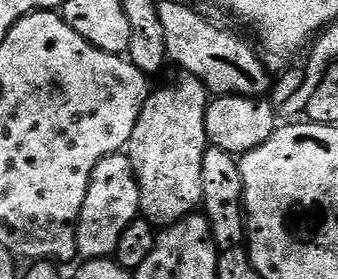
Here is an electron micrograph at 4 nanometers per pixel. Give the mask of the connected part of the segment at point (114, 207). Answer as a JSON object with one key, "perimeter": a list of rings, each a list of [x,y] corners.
{"perimeter":[[[128,155],[103,158],[103,162],[95,166],[95,174],[91,174],[91,186],[87,190],[87,198],[83,198],[83,210],[77,219],[78,257],[82,261],[112,257],[119,246],[119,238],[123,238],[123,230],[138,219],[140,210],[141,187]]]}

